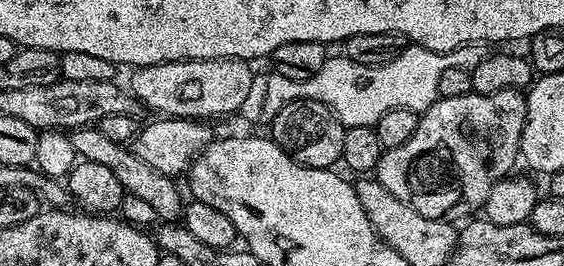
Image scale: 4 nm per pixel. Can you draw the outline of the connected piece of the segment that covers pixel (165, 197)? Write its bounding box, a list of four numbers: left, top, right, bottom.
[71,128,182,222]

